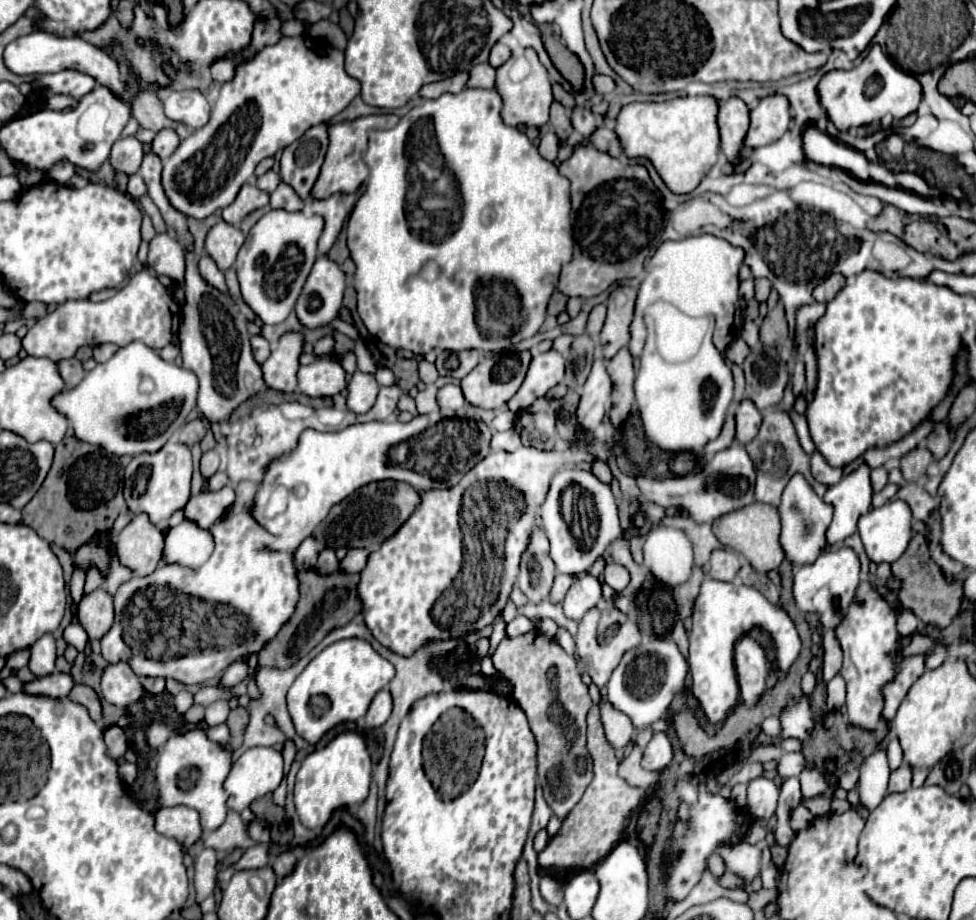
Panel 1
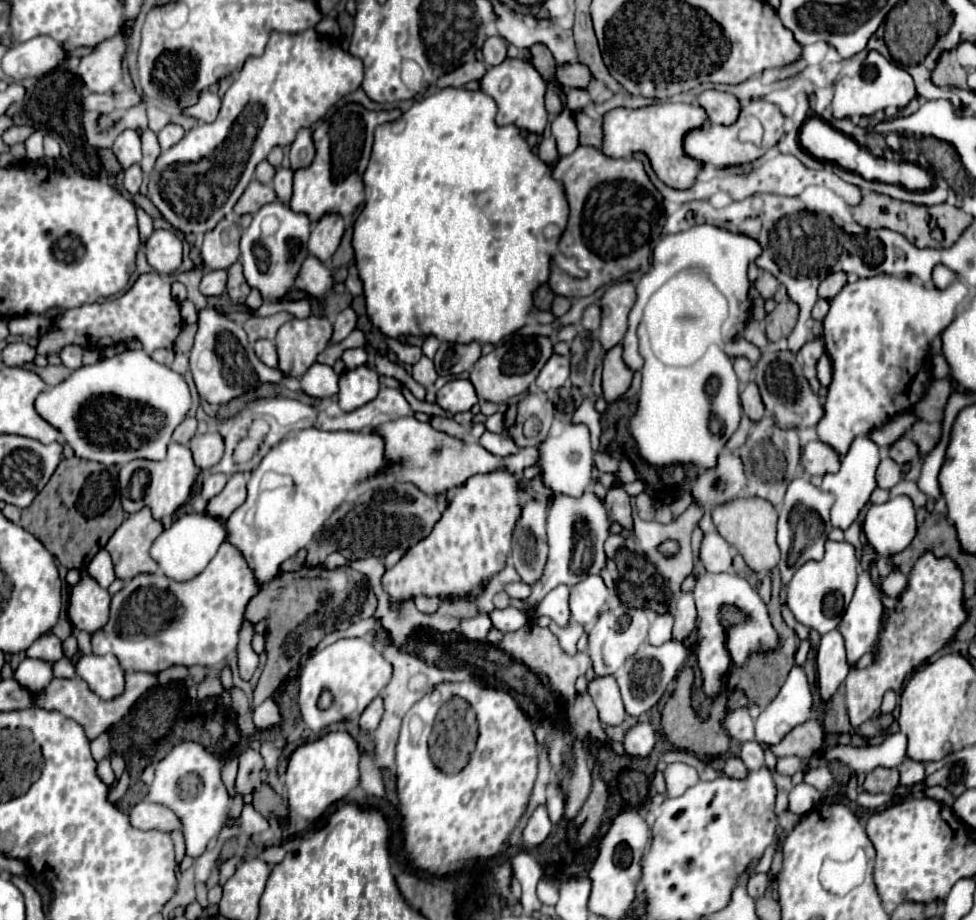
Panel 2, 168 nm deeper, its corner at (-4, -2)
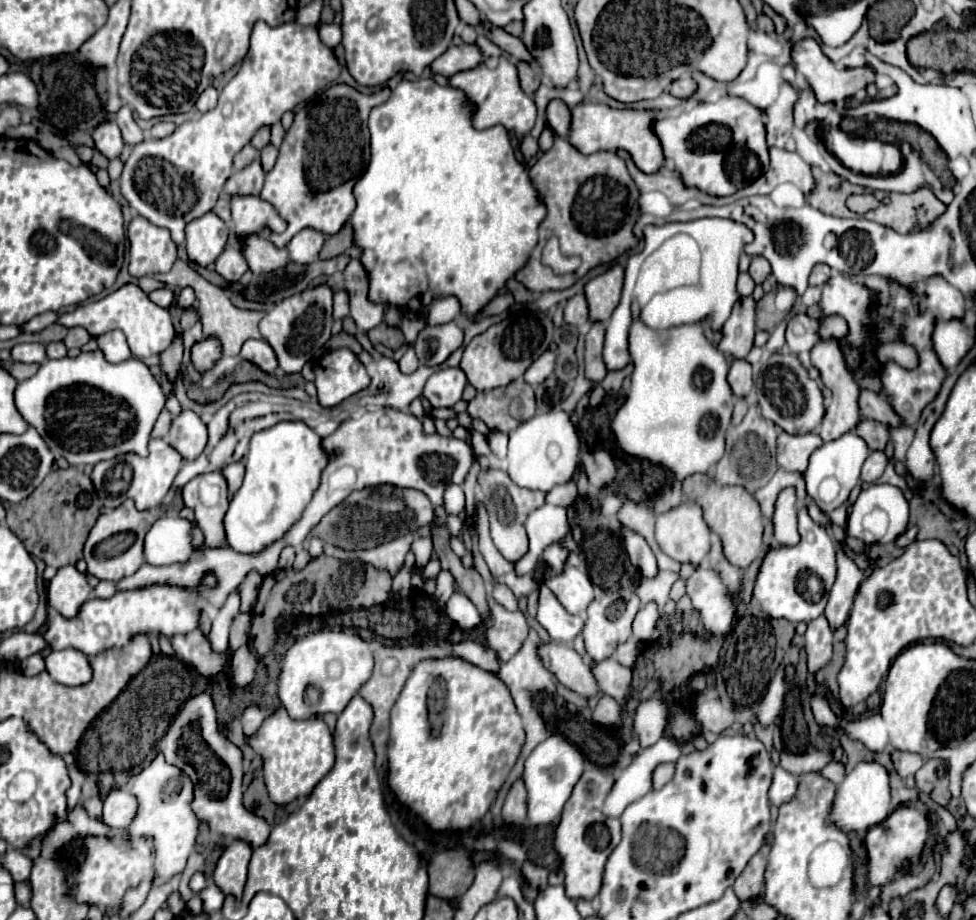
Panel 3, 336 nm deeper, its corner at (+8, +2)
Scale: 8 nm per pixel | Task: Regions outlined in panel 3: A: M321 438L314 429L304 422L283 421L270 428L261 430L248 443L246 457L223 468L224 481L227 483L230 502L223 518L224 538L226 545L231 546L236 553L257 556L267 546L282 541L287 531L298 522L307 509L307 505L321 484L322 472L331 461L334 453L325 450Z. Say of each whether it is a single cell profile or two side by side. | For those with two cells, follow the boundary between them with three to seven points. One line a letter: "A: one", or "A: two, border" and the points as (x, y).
A: two, border (243, 460), (244, 473), (242, 482), (231, 496)

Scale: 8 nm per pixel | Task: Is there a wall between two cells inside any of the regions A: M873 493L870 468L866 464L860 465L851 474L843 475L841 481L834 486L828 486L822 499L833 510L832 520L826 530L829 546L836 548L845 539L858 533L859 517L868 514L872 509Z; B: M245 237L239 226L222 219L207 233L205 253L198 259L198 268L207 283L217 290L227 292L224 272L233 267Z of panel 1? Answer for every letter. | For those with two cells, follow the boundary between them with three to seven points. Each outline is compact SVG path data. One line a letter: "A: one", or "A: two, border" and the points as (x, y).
A: one
B: two, border (205, 253), (214, 262), (223, 272)

